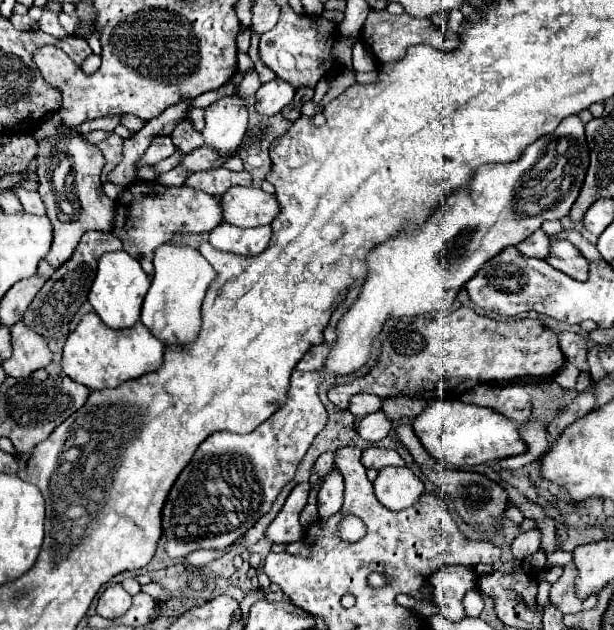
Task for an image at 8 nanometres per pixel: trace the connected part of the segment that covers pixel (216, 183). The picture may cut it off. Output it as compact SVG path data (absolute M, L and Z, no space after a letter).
M219 167L219 169L207 169L207 171L193 173L185 181L185 185L191 185L195 189L209 193L209 195L221 197L233 185L243 185L243 187L251 185L251 175L247 171L235 173L235 171L229 171L225 167Z

